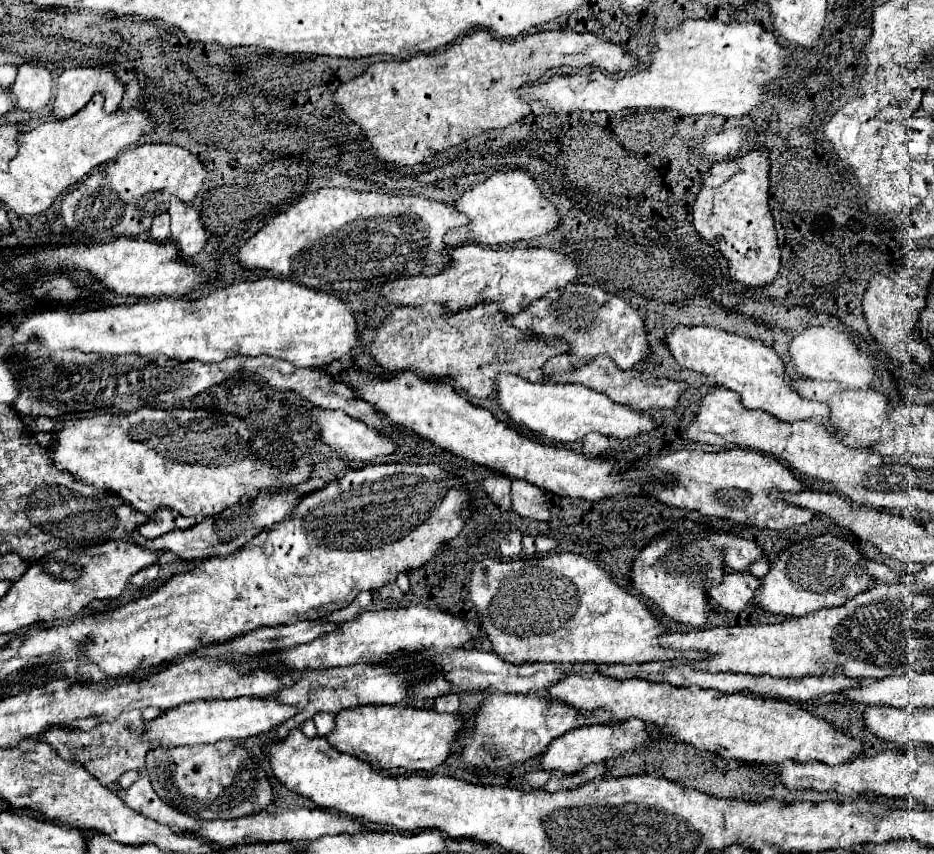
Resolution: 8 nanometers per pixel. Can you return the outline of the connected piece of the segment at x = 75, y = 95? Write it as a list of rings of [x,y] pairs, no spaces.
[[[78,67],[78,69],[66,69],[58,77],[56,87],[56,101],[54,101],[54,117],[64,119],[78,113],[94,93],[104,93],[106,113],[112,113],[118,109],[124,85],[116,77],[116,73],[108,67]]]

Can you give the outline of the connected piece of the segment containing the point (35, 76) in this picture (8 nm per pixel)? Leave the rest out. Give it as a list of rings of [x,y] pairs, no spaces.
[[[32,63],[20,65],[18,79],[12,85],[12,93],[18,99],[18,107],[24,111],[44,109],[52,97],[52,89],[54,89],[54,79],[50,69]]]

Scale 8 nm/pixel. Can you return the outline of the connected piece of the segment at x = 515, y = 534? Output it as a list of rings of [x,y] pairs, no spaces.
[[[510,531],[508,537],[502,539],[500,543],[500,553],[504,557],[516,557],[522,553],[522,533],[520,531]]]

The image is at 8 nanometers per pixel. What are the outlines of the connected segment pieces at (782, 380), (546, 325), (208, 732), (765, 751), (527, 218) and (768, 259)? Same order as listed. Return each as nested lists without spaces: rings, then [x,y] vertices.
[[[676,327],[666,337],[672,357],[686,369],[710,375],[718,385],[742,395],[742,403],[748,409],[762,409],[772,413],[780,421],[796,423],[808,419],[828,419],[828,405],[804,399],[794,387],[790,387],[790,377],[786,375],[786,365],[778,353],[764,345],[762,341],[726,333],[714,327]]]
[[[568,285],[564,291],[550,291],[512,317],[512,325],[540,337],[562,337],[572,345],[576,357],[610,355],[620,369],[632,369],[650,355],[646,317],[624,297],[612,295],[596,285]]]
[[[238,697],[230,701],[192,701],[184,703],[166,715],[148,721],[148,739],[154,741],[154,745],[166,745],[166,747],[184,747],[184,745],[200,745],[200,743],[214,743],[220,739],[248,739],[256,737],[260,733],[268,733],[276,729],[282,721],[288,721],[294,717],[300,709],[296,705],[286,705],[270,699],[258,699],[258,697]]]
[[[594,673],[592,677],[568,675],[550,685],[548,693],[582,711],[594,713],[604,709],[610,713],[612,721],[636,717],[654,723],[664,729],[668,737],[712,751],[724,759],[754,763],[784,763],[792,759],[794,763],[822,761],[826,765],[840,765],[864,755],[860,739],[846,735],[842,729],[820,717],[814,717],[794,701],[754,697],[750,693],[720,693],[718,689],[700,689],[694,685],[674,687],[640,677],[620,681],[600,673]]]
[[[524,171],[494,173],[484,183],[468,189],[456,203],[456,209],[468,215],[470,225],[446,233],[446,247],[460,247],[466,243],[476,245],[512,245],[518,241],[532,241],[540,235],[554,231],[560,225],[560,213],[550,199],[540,191],[536,181]]]
[[[754,149],[732,161],[716,161],[702,177],[702,189],[692,207],[694,227],[730,263],[732,279],[750,287],[768,285],[780,269],[778,235],[768,205],[770,157],[766,149]]]

